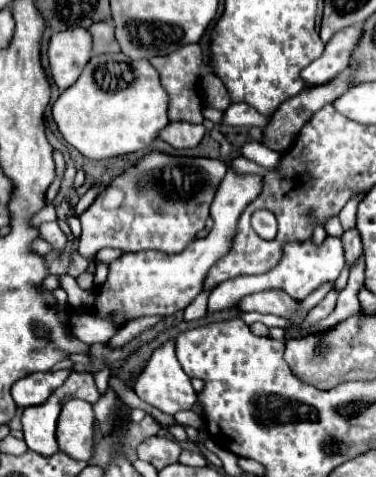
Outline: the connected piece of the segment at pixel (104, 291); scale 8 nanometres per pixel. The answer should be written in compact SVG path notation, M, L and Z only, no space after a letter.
M231 169L223 177L213 203L209 207L213 229L207 237L193 241L185 251L169 255L161 251L139 251L139 253L125 253L117 261L109 265L109 277L103 287L97 289L95 303L91 311L95 315L109 315L115 327L123 327L125 323L145 317L145 315L173 315L183 311L203 289L203 279L207 271L215 265L219 257L223 257L231 247L231 235L235 231L235 223L239 215L255 195L259 195L261 179L255 175L235 175Z

